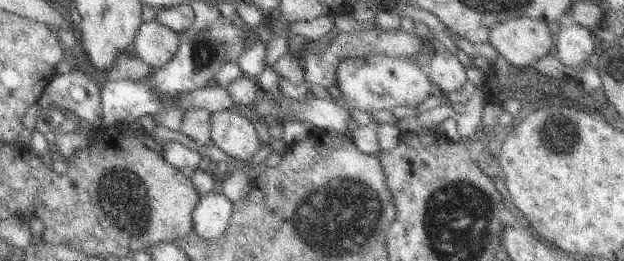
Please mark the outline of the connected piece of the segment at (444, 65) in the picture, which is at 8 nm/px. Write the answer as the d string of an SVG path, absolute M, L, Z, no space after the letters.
M442 47L429 60L426 73L437 89L449 95L466 84L466 70L457 55Z

